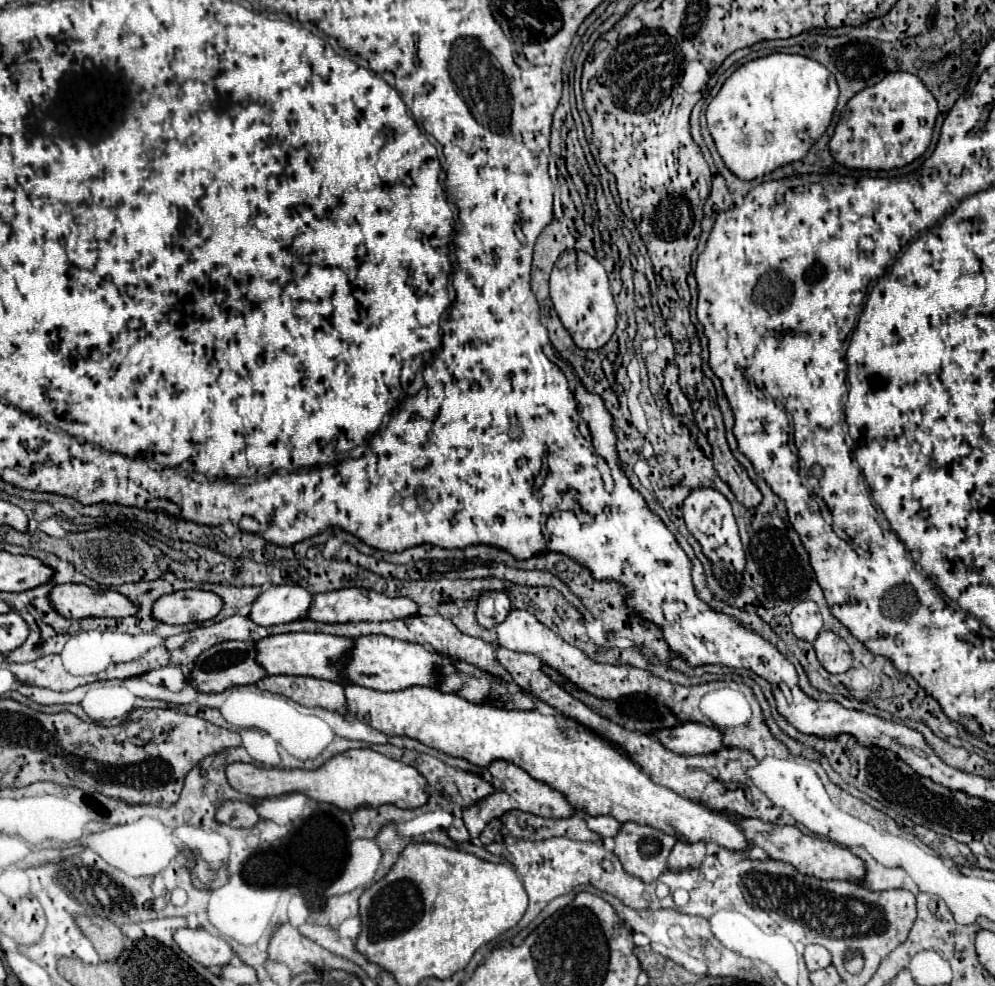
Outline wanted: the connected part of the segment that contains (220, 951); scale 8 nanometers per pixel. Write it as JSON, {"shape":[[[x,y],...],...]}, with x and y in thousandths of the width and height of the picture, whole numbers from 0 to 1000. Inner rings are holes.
{"shape":[[[189,940],[179,942],[175,946],[175,954],[189,971],[193,971],[195,975],[199,975],[201,979],[207,979],[207,981],[209,979],[215,979],[215,981],[227,979],[235,971],[235,965],[223,950],[211,948],[209,944],[201,942],[201,940],[199,942],[189,942]]]}

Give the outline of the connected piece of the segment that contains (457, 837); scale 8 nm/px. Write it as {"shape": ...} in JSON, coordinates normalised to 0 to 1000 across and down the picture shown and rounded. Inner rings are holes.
{"shape":[[[458,829],[458,831],[456,831],[456,835],[454,835],[452,841],[450,841],[450,847],[452,847],[456,853],[460,853],[460,855],[472,853],[472,845],[470,845],[464,829]]]}

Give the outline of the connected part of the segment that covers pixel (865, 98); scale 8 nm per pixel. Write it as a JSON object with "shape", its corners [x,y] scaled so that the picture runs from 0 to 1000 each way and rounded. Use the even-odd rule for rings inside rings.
{"shape":[[[892,74],[884,84],[870,88],[852,102],[856,113],[850,123],[840,127],[834,141],[836,159],[854,171],[894,173],[923,161],[935,147],[943,106],[931,86],[917,74]]]}

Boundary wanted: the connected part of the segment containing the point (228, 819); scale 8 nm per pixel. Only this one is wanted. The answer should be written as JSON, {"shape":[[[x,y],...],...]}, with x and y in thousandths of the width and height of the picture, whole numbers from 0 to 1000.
{"shape":[[[225,812],[217,820],[217,833],[233,839],[255,839],[261,833],[261,827],[247,812]]]}

